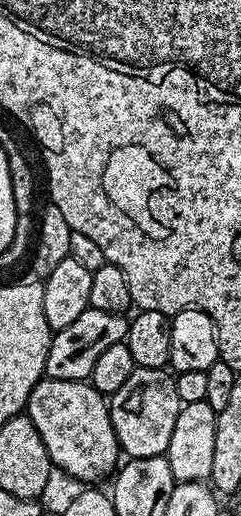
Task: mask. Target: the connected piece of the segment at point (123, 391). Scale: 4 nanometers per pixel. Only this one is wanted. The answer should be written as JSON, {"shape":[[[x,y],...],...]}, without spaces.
{"shape":[[[137,366],[134,372],[130,372],[126,384],[110,395],[108,402],[110,420],[121,451],[128,458],[167,455],[170,436],[174,433],[174,420],[178,420],[181,405],[175,377],[167,369]]]}

